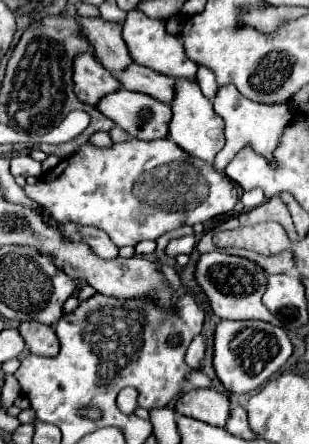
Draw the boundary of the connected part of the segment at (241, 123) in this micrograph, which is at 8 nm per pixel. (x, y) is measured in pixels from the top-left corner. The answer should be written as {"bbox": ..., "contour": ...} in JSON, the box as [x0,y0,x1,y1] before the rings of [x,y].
{"bbox":[213,85,293,171],"contour":[[[225,85],[217,91],[215,99],[213,99],[213,109],[217,111],[217,115],[221,115],[223,123],[225,123],[225,147],[217,153],[215,157],[215,167],[217,171],[223,171],[227,167],[227,163],[231,161],[239,153],[241,147],[255,147],[255,151],[263,157],[273,157],[273,151],[277,149],[285,127],[291,123],[293,115],[287,107],[287,103],[283,105],[261,105],[255,101],[245,99],[237,89],[233,89],[233,85]]]}

